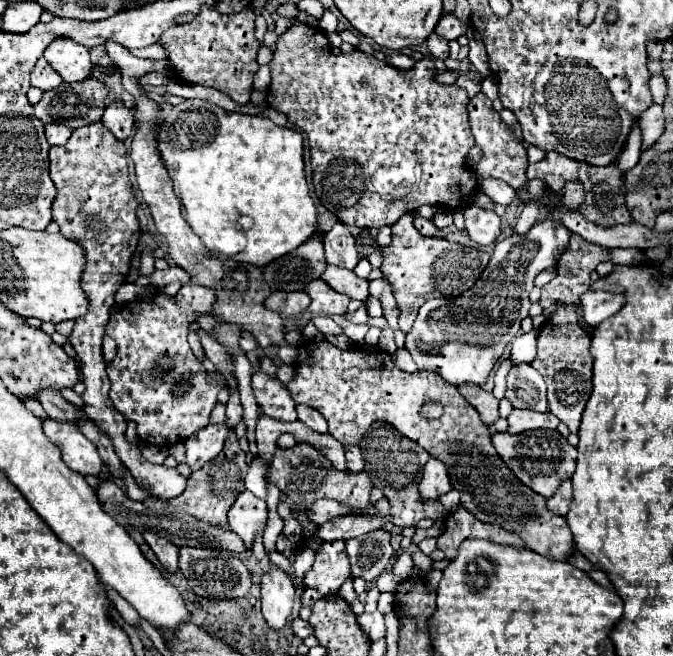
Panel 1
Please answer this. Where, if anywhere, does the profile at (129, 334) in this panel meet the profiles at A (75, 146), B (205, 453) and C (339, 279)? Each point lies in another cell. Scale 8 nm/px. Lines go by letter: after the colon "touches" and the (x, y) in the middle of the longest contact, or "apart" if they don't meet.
A: touches (110, 399)
B: touches (196, 431)
C: apart

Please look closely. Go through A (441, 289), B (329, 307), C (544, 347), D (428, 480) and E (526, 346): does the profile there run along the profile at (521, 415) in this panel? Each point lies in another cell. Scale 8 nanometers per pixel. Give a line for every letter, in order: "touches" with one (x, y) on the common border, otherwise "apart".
A: apart
B: apart
C: touches (554, 415)
D: apart
E: apart

